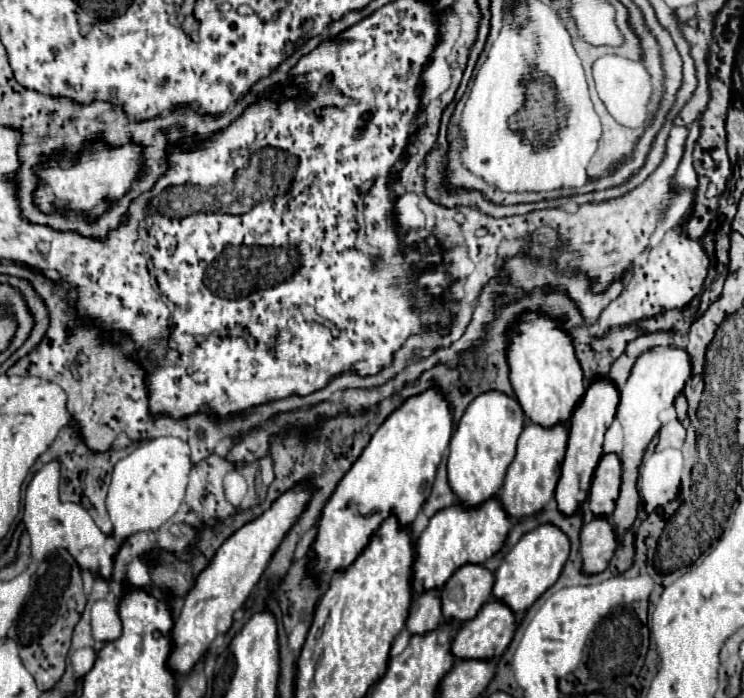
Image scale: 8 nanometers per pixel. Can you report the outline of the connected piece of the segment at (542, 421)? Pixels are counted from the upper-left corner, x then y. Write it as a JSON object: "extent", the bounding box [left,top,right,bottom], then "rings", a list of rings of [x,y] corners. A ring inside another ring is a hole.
{"extent":[507,314,585,428],"rings":[[[525,314],[513,330],[507,362],[515,398],[525,416],[543,428],[569,424],[575,408],[585,396],[585,380],[579,362],[575,360],[571,338],[557,328],[557,322],[547,320],[541,314]]]}

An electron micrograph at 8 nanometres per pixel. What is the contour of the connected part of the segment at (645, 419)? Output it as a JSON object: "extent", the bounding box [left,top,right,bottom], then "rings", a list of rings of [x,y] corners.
{"extent":[609,346,691,542],"rings":[[[675,346],[653,348],[651,352],[645,352],[637,360],[627,384],[621,388],[621,402],[617,408],[617,420],[621,422],[623,432],[625,432],[625,446],[621,452],[623,484],[621,484],[617,508],[609,518],[611,526],[617,534],[617,542],[621,542],[623,534],[633,526],[635,516],[637,516],[639,496],[637,496],[635,480],[637,480],[637,468],[639,468],[641,456],[643,456],[647,444],[651,442],[651,438],[655,436],[655,432],[661,428],[661,420],[659,420],[661,412],[673,406],[677,394],[683,392],[683,386],[685,386],[689,376],[691,376],[691,364],[689,364],[689,356],[685,350],[679,350]]]}

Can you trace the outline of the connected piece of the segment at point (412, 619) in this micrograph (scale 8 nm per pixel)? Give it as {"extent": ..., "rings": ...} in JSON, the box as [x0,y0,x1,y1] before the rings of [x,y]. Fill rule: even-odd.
{"extent":[407,590,443,636],"rings":[[[431,590],[431,592],[419,594],[409,608],[409,618],[407,618],[409,634],[411,636],[427,634],[435,630],[441,622],[443,622],[443,616],[441,616],[439,592]]]}

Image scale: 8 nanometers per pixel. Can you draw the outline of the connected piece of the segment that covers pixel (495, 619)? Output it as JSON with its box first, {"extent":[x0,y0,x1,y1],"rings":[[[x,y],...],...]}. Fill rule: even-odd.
{"extent":[451,600,517,662],"rings":[[[493,600],[493,602],[485,604],[473,620],[465,622],[459,628],[455,640],[451,642],[451,654],[457,660],[487,660],[487,662],[493,662],[509,646],[513,632],[515,632],[515,622],[517,622],[515,614],[505,604]]]}

